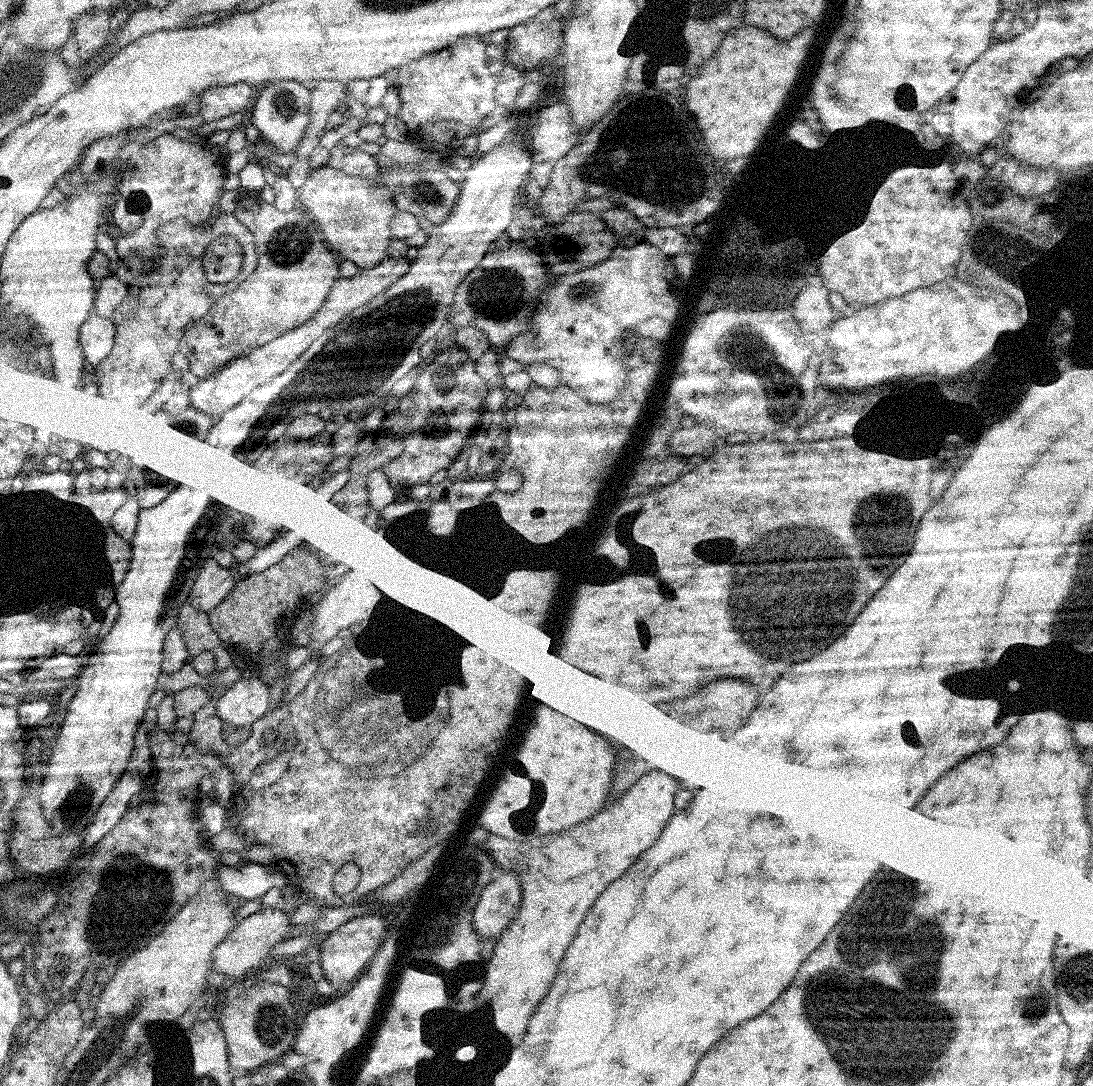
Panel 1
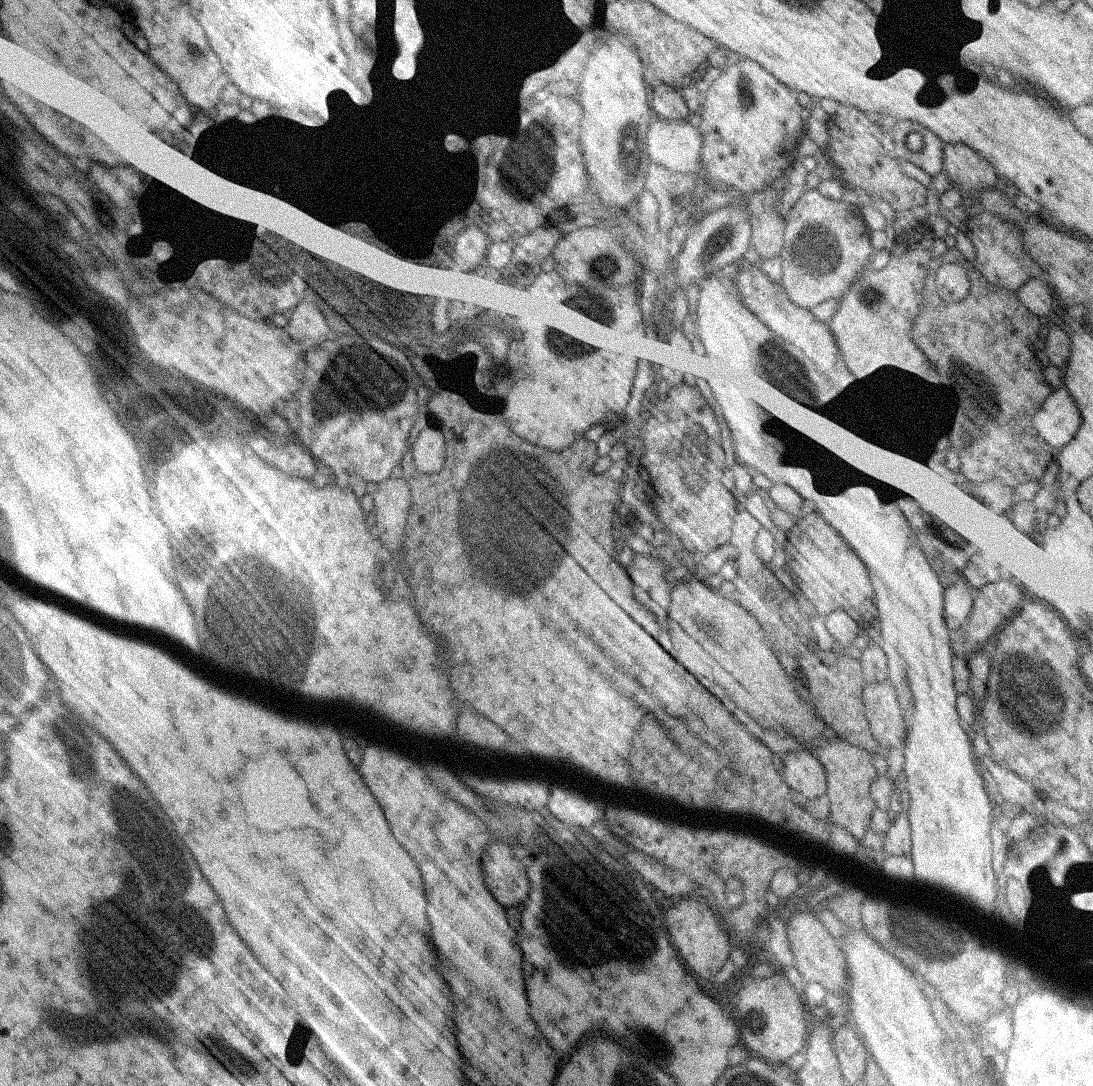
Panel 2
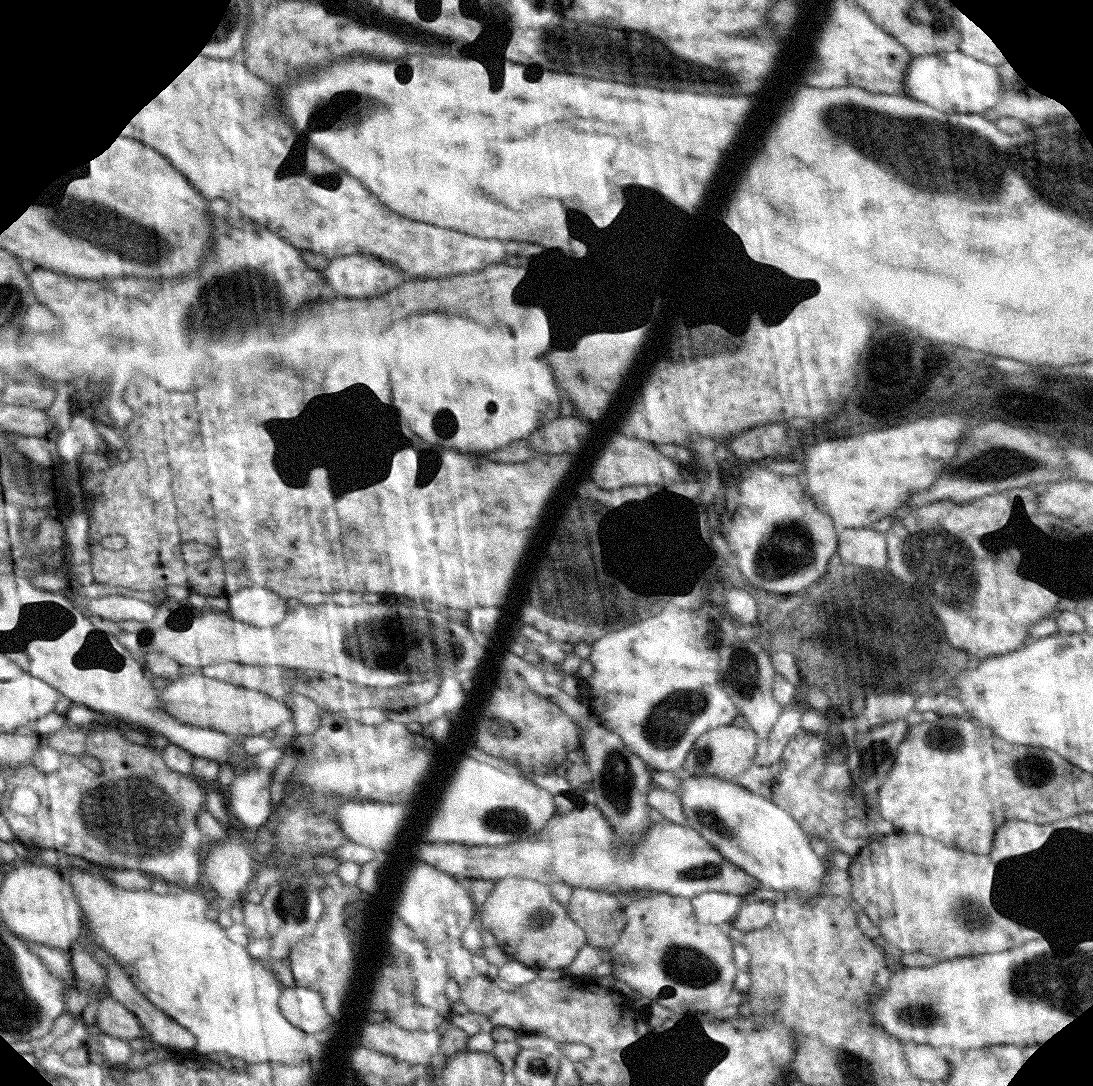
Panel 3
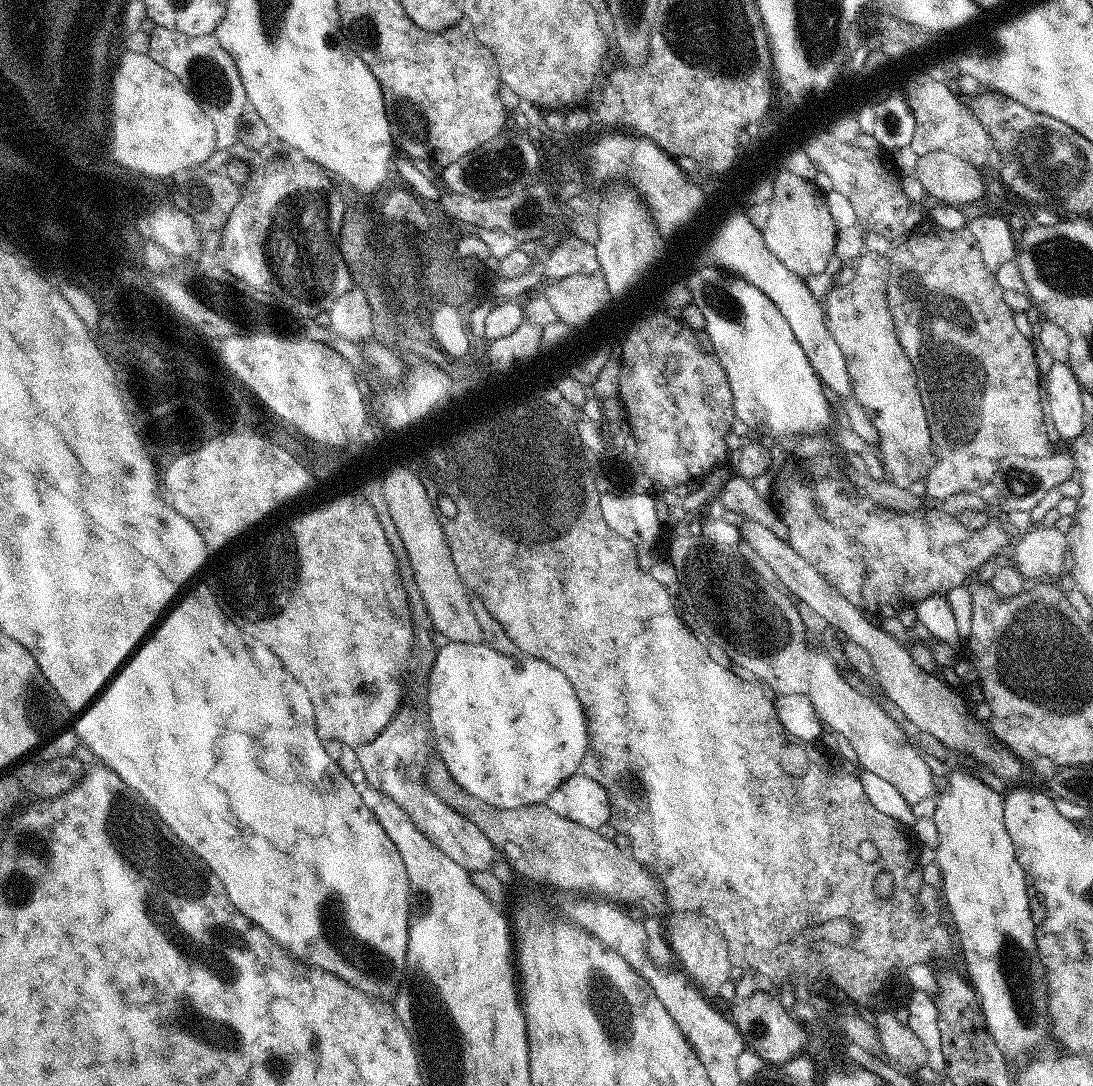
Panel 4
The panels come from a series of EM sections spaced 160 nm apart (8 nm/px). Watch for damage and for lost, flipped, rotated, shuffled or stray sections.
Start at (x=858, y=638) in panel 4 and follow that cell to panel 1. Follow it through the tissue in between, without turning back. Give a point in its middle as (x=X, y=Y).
(x=198, y=637)

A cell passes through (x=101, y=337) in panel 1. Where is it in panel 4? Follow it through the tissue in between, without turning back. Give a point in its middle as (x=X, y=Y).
(x=1066, y=411)

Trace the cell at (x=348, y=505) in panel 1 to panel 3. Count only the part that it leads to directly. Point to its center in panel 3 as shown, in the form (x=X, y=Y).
(x=335, y=694)

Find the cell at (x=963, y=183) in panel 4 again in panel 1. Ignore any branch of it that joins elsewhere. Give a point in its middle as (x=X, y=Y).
(x=222, y=102)

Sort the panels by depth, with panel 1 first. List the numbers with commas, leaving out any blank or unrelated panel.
1, 2, 3, 4

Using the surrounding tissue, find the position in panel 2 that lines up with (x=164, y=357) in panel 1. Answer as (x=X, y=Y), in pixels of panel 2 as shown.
(x=973, y=432)

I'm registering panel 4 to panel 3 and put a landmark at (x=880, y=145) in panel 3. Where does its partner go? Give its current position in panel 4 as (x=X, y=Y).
(x=16, y=559)

